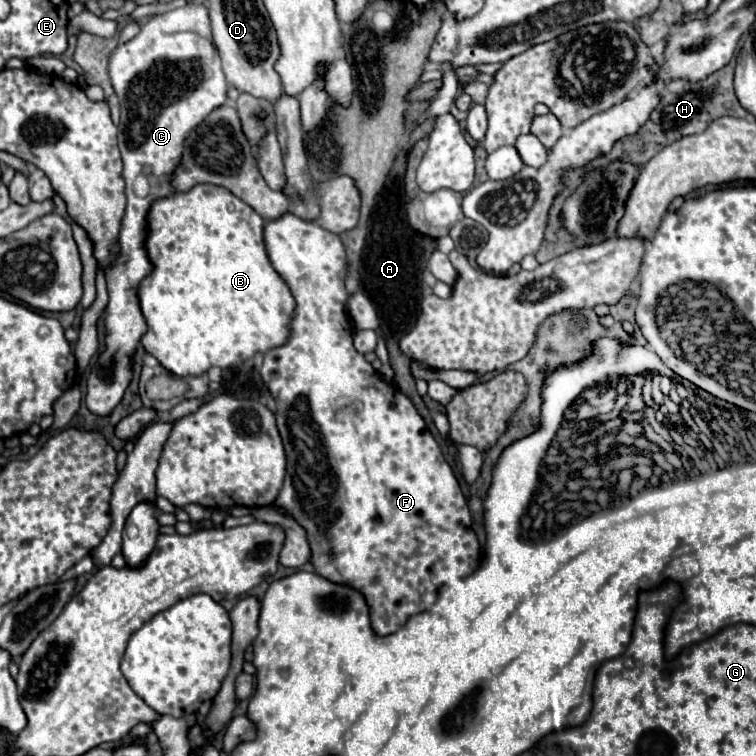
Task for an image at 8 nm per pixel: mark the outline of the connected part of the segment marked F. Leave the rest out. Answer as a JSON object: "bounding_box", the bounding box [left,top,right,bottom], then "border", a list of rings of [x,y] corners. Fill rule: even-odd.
{"bounding_box":[259,212,481,636],"border":[[[289,212],[283,218],[271,220],[271,222],[265,224],[265,246],[267,246],[267,254],[269,254],[269,260],[273,264],[273,268],[287,282],[287,286],[291,288],[291,294],[293,294],[293,298],[297,302],[295,318],[291,322],[291,336],[289,336],[287,344],[265,352],[263,366],[259,370],[259,374],[263,378],[263,384],[267,386],[269,394],[277,402],[277,412],[275,412],[277,428],[279,428],[279,434],[283,438],[283,446],[285,446],[285,454],[287,454],[287,476],[285,476],[285,484],[283,484],[275,504],[287,508],[293,514],[293,518],[309,532],[311,562],[315,566],[315,572],[325,576],[327,580],[333,580],[333,582],[339,582],[339,584],[353,584],[353,588],[361,590],[365,594],[369,610],[371,610],[373,630],[377,634],[385,636],[385,634],[395,632],[397,628],[401,628],[401,624],[405,624],[405,620],[413,612],[419,612],[421,608],[429,608],[429,604],[433,604],[433,600],[437,598],[437,588],[447,578],[451,578],[455,574],[469,576],[477,568],[477,564],[481,560],[481,548],[479,548],[475,532],[471,530],[469,508],[467,508],[465,496],[463,496],[463,492],[459,488],[459,482],[453,476],[451,466],[445,462],[439,444],[435,442],[435,438],[427,430],[425,420],[419,416],[419,412],[415,410],[411,400],[405,394],[401,394],[397,388],[389,386],[389,382],[385,382],[377,374],[377,370],[363,358],[363,354],[359,354],[353,348],[353,338],[351,338],[353,336],[353,324],[349,322],[349,318],[345,314],[347,260],[345,260],[345,248],[343,248],[343,242],[339,240],[339,236],[325,230],[325,228],[321,228],[315,222],[301,220],[299,216],[293,216]],[[355,400],[361,402],[361,410],[351,408],[351,402],[355,402]]]}

